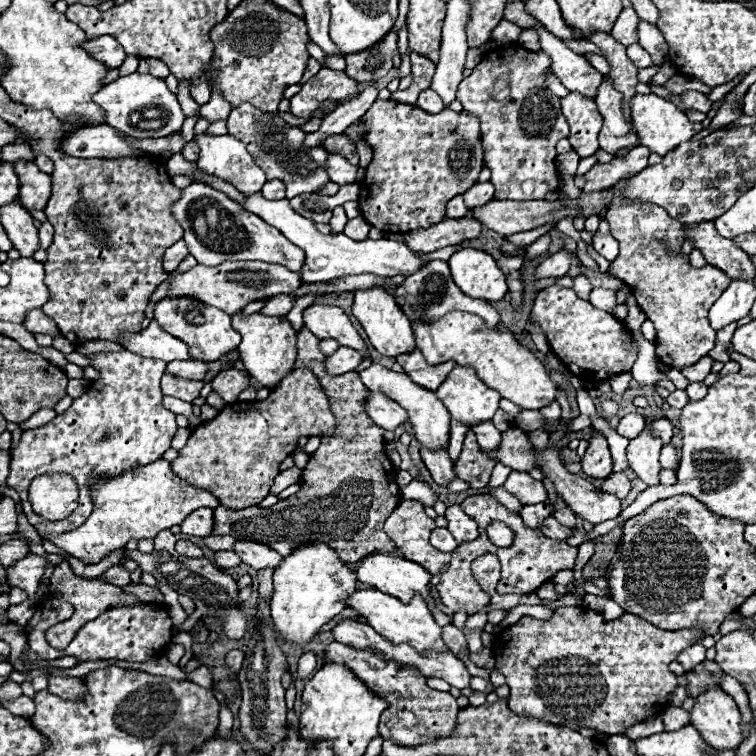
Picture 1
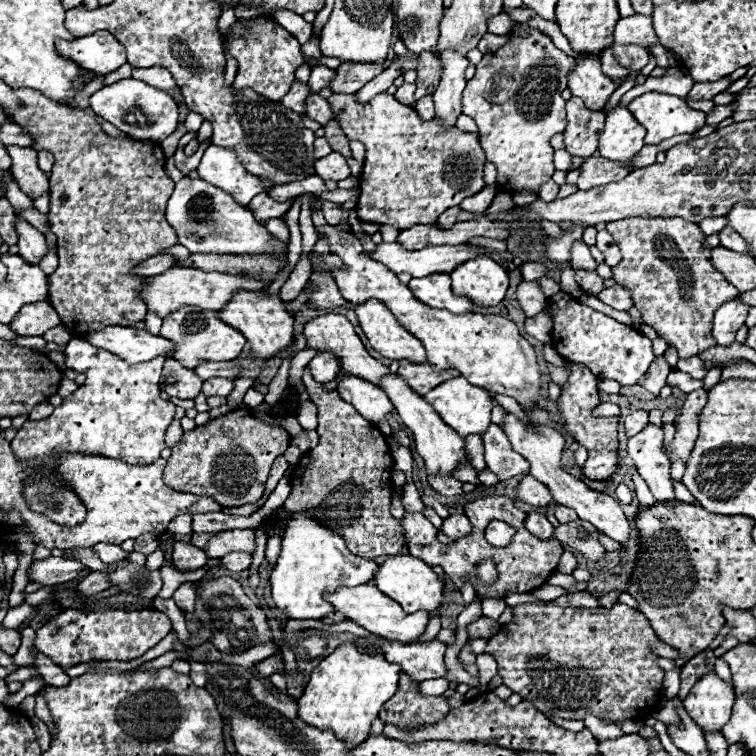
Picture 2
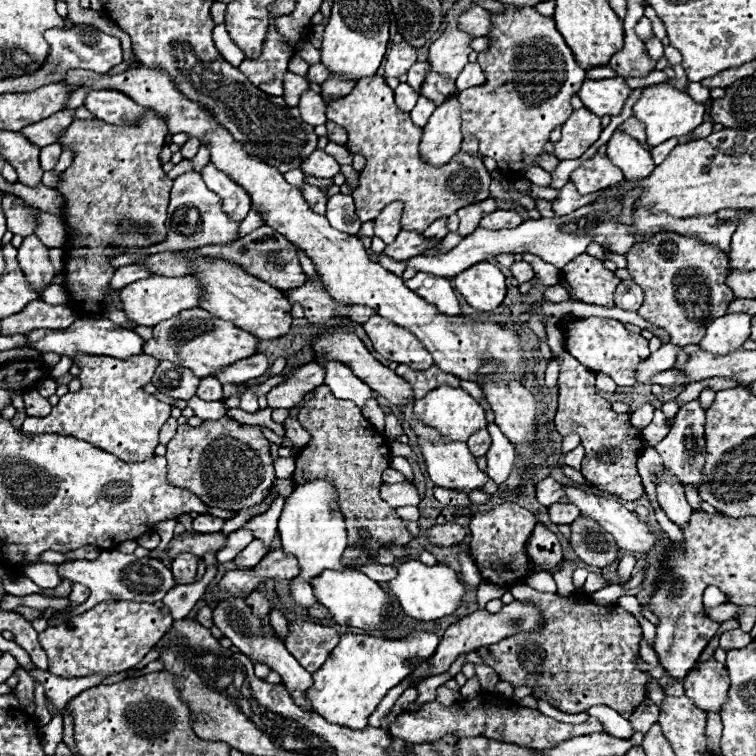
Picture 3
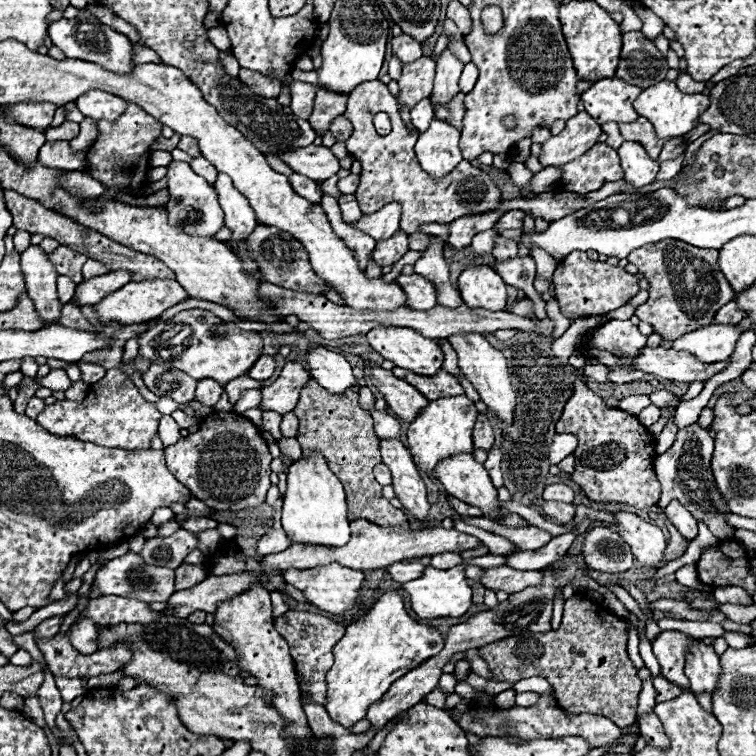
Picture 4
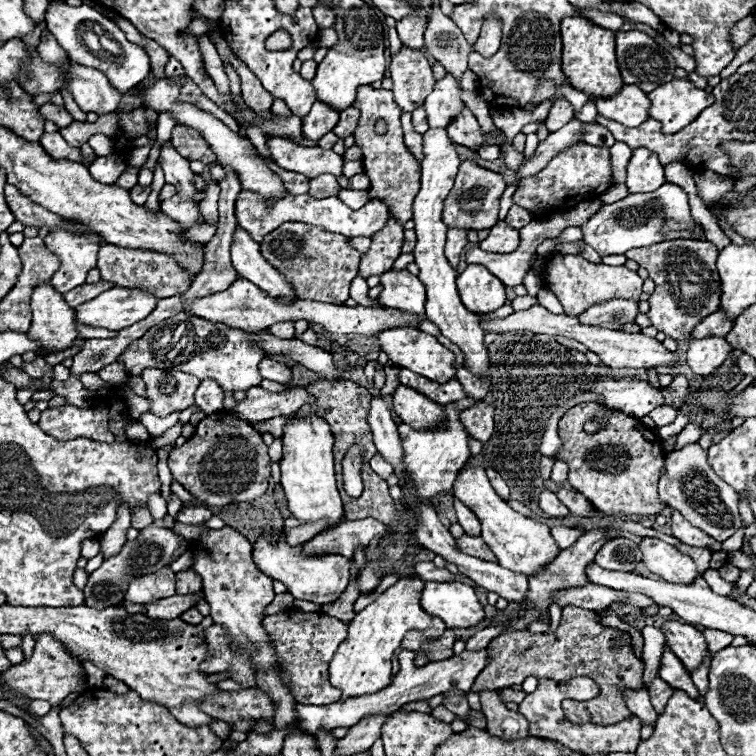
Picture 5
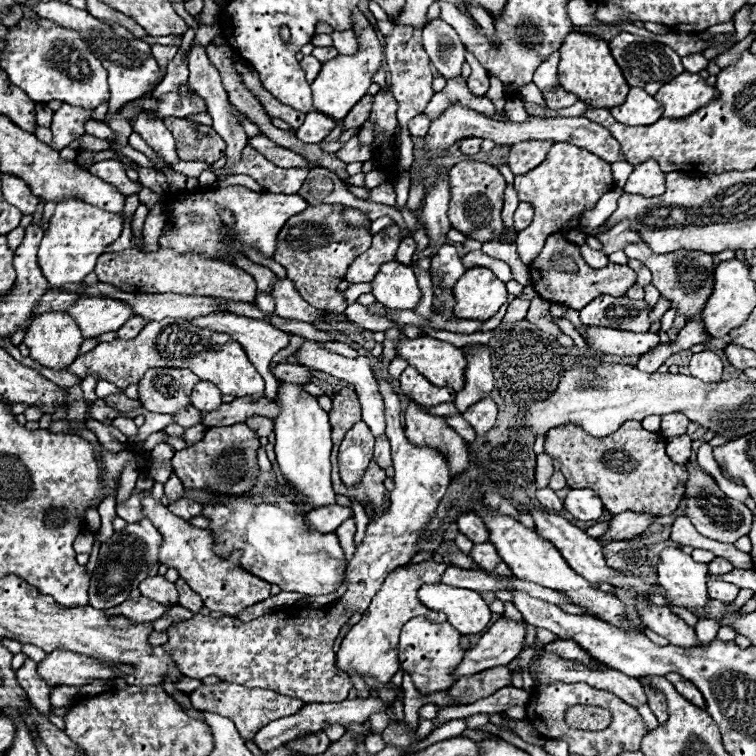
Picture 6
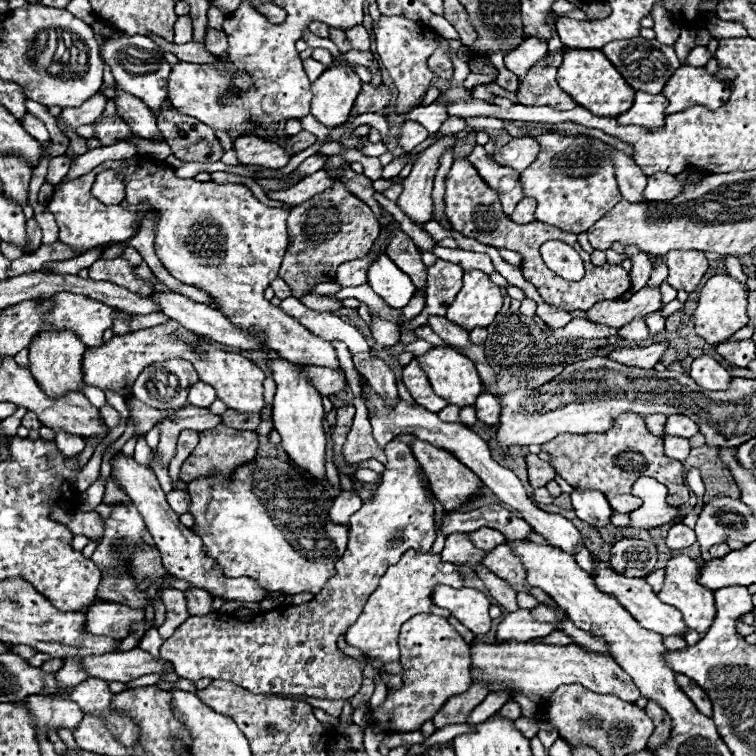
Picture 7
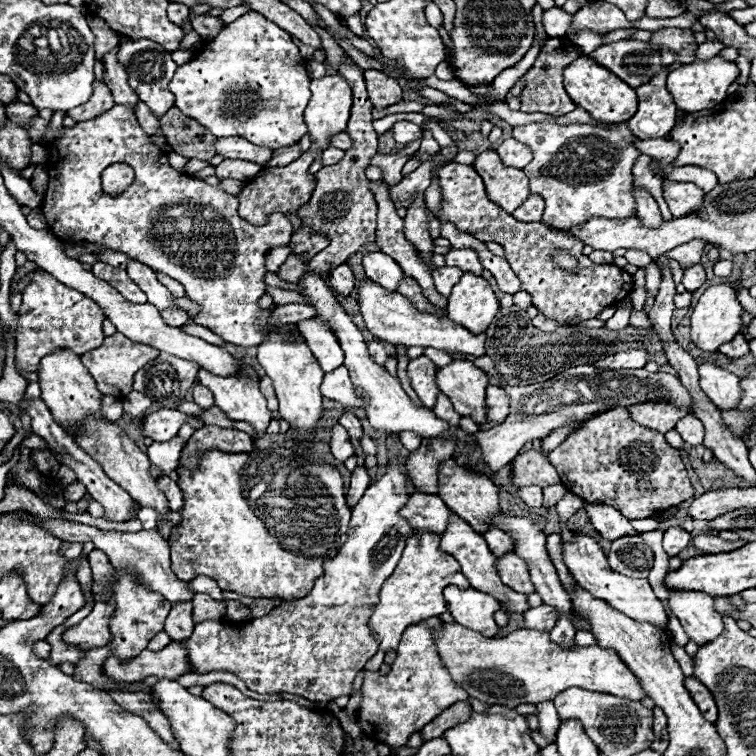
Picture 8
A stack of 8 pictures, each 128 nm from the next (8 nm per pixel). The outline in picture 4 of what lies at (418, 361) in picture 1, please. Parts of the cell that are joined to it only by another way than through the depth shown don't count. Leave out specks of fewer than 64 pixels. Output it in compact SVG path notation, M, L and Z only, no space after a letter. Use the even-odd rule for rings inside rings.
M394 368L392 372L394 372L394 376L410 382L428 400L436 400L436 398L442 398L442 396L464 394L464 388L460 386L460 382L444 370L440 370L436 376L416 376L414 372L408 372L404 368Z

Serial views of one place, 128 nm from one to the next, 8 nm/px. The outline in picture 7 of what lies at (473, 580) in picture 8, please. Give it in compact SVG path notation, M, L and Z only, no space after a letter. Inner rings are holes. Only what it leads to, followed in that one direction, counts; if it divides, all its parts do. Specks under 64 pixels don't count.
M450 534L446 538L446 546L442 550L442 560L455 564L466 564L474 568L476 564L482 562L484 550L474 550L474 544L468 540L466 534Z

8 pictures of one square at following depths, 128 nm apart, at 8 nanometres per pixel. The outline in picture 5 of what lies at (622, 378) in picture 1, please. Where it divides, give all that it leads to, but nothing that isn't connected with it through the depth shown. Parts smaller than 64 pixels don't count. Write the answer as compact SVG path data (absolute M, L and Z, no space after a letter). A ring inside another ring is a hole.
M672 512L672 536L678 538L684 544L690 546L706 546L712 542L712 538L708 538L704 532L700 532L700 528L692 526L680 512Z

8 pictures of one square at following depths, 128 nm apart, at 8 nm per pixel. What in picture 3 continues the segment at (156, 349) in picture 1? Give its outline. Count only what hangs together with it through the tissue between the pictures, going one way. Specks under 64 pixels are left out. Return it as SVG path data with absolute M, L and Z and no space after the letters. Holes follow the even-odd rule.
M80 318L66 330L36 330L26 336L30 340L30 348L38 348L40 352L56 352L60 356L66 354L70 358L74 354L94 354L94 356L112 356L112 358L128 360L130 356L144 354L144 350L142 350L144 338L138 336L134 330L126 330L126 328L116 326L108 318L98 318L98 320Z

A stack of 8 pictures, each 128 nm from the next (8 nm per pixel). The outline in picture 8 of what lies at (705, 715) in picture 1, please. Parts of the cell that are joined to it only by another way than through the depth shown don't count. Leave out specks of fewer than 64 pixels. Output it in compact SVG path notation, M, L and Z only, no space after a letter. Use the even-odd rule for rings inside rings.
M576 536L574 542L570 542L570 544L562 542L562 548L564 548L564 562L566 562L570 574L592 596L606 600L612 608L624 612L632 620L650 622L650 624L654 624L654 626L658 626L662 630L668 628L668 614L664 610L664 604L652 592L648 580L646 578L628 578L628 576L618 574L618 572L612 572L612 568L608 566L606 554L602 552L600 544L594 538L590 538L590 536Z

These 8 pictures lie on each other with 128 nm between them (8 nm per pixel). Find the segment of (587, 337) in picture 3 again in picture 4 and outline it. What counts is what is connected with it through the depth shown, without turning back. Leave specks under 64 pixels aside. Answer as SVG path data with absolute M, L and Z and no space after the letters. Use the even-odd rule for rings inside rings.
M608 320L594 334L590 334L588 340L596 350L624 358L636 358L646 346L646 336L642 336L638 326L634 326L630 320Z

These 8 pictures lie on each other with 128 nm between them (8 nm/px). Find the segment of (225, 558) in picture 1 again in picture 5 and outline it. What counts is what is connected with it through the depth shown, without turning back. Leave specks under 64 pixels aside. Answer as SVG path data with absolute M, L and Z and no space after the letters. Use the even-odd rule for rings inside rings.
M286 518L282 532L284 532L284 540L288 546L296 546L296 544L304 544L306 540L314 538L322 528L326 526L326 522L316 522L316 524L300 524L298 520Z

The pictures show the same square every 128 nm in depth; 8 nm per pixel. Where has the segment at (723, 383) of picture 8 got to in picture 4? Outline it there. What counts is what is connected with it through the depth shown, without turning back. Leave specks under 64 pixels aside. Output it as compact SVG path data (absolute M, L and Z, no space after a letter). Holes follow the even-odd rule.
M710 324L698 328L680 340L670 340L674 350L692 352L702 362L722 362L732 356L734 346L742 334L738 324Z

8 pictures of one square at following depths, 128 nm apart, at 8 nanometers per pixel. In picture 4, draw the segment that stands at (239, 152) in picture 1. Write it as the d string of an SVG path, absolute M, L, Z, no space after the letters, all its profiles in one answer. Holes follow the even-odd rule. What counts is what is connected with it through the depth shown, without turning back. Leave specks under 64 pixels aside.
M218 172L214 188L218 192L218 202L226 214L224 226L232 230L232 240L244 240L258 226L256 214L252 212L248 200L236 192L232 180L222 172Z

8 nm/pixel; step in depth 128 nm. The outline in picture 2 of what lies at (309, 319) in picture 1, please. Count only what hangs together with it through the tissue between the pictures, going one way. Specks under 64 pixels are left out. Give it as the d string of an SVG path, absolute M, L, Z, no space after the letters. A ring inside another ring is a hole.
M326 314L326 316L318 316L318 318L312 318L306 326L304 326L304 336L308 340L308 348L318 348L322 352L334 352L340 362L342 362L342 368L358 378L364 378L372 384L376 384L376 380L380 380L380 376L388 374L388 366L380 364L378 360L374 360L368 350L364 348L362 340L358 338L354 326L350 324L350 320L342 314Z

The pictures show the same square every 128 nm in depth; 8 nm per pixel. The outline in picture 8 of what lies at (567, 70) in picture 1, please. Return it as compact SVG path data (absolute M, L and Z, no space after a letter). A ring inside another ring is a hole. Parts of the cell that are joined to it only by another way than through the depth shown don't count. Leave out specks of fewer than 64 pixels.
M658 74L650 84L636 88L638 112L626 124L640 140L664 138L676 122L676 104L664 82L666 74Z

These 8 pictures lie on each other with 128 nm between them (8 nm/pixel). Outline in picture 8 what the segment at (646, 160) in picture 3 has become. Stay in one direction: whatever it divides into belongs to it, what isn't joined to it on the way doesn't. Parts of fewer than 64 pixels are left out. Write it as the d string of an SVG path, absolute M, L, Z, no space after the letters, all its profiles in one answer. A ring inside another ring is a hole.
M662 180L662 194L668 202L668 208L674 216L684 216L688 212L696 212L696 208L704 202L704 190L690 182L676 182L676 180Z

